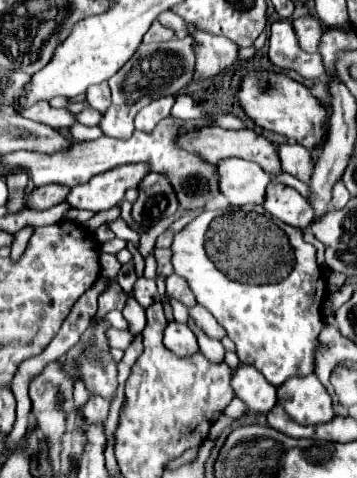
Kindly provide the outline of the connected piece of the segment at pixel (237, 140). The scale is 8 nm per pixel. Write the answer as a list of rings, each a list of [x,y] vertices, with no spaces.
[[[222,127],[196,129],[196,133],[188,133],[188,137],[180,137],[180,149],[190,149],[192,153],[200,155],[202,161],[208,161],[208,163],[216,163],[216,161],[226,159],[226,157],[240,157],[240,159],[258,163],[270,175],[278,175],[282,171],[280,159],[274,151],[274,145],[250,129],[240,129],[240,131],[228,131]]]

